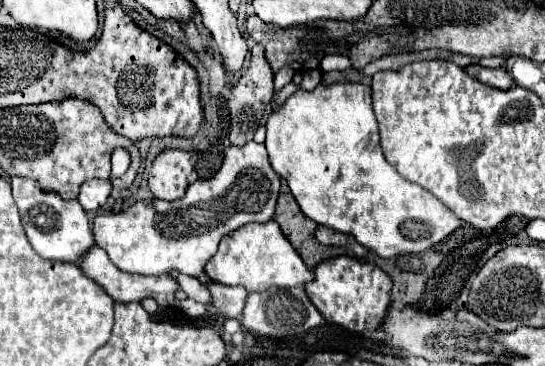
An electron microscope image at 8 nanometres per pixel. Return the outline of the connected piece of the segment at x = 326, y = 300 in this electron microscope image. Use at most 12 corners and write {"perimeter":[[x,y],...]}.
{"perimeter":[[333,257],[305,283],[319,313],[373,333],[391,281],[373,263]]}

